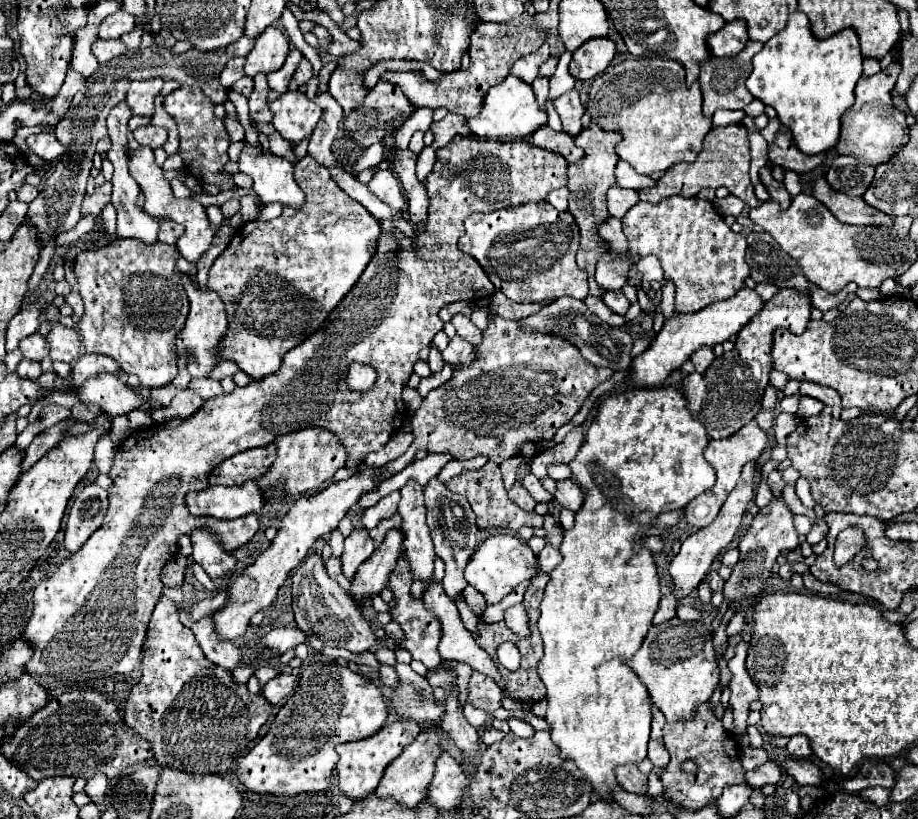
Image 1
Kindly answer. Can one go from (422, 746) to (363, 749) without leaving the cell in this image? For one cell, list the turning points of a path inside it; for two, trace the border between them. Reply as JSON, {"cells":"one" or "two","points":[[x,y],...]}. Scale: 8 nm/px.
{"cells":"two","points":[[373,794],[373,791],[379,786],[385,769],[403,753],[403,749],[406,749],[424,728]]}

